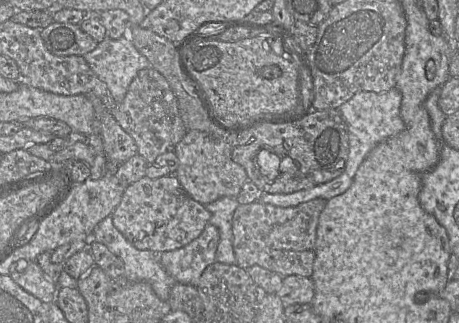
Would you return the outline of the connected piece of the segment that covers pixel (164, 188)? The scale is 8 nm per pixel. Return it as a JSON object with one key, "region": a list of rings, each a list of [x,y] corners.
{"region":[[[169,175],[158,179],[144,176],[126,186],[111,217],[115,228],[137,249],[168,252],[198,238],[209,223],[211,213],[185,192],[175,175]]]}

